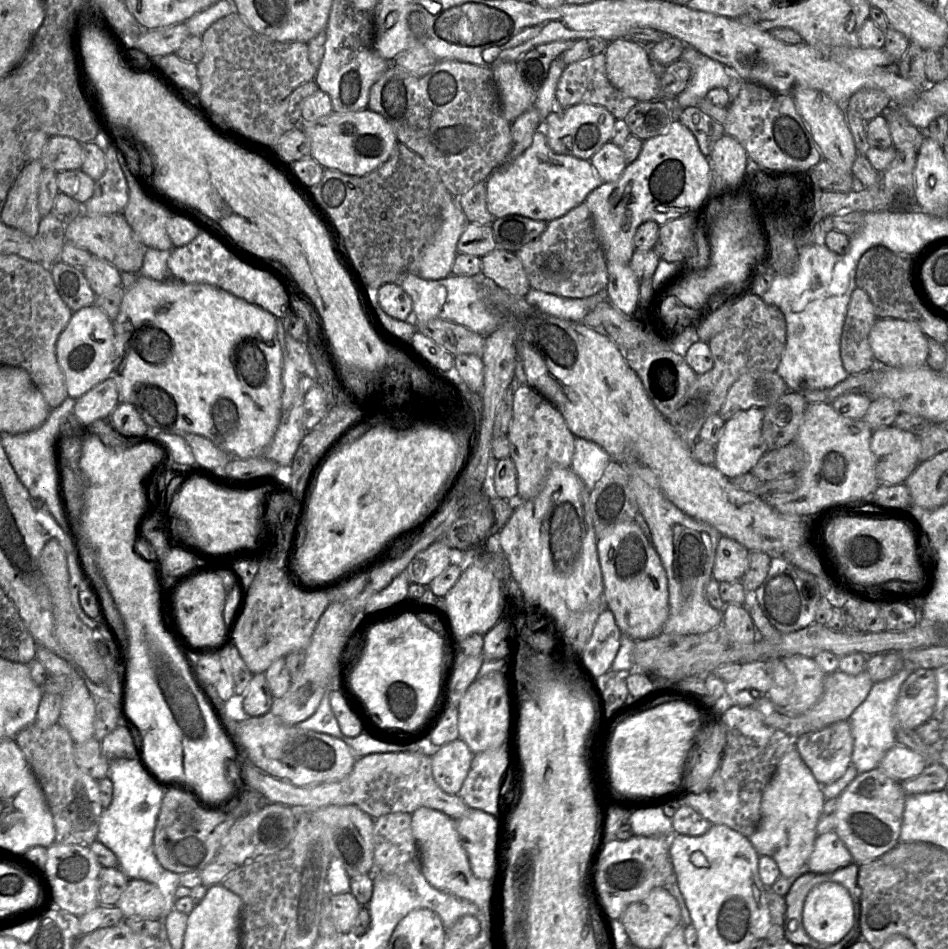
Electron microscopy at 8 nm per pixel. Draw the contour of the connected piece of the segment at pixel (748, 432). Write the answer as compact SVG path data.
M752 407L726 421L716 444L715 467L728 479L751 472L767 452L761 435L763 409Z

